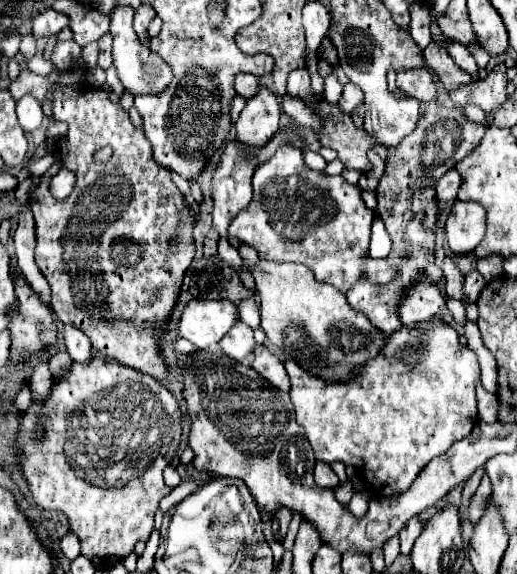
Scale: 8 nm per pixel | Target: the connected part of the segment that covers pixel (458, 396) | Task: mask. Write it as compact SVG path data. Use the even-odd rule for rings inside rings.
M431 317L415 323L413 327L401 327L387 337L381 353L369 359L361 369L349 373L349 381L327 381L313 377L293 359L285 361L285 371L291 379L291 401L295 407L297 423L305 429L305 435L315 451L315 459L323 463L341 461L353 465L363 477L367 487L377 497L401 495L415 481L417 473L433 459L451 449L453 443L461 441L471 433L477 423L477 399L475 389L481 379L481 367L477 355L459 343L457 331L443 321L443 317ZM413 327L447 327L437 329L427 343L411 345Z

